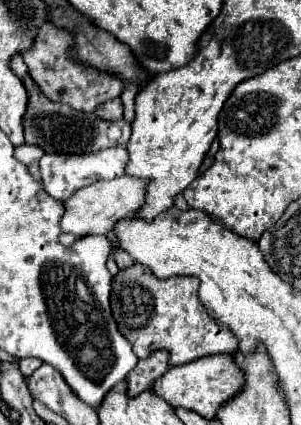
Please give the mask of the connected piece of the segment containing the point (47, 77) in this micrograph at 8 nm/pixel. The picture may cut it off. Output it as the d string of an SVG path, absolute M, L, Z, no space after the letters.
M46 22L38 28L34 44L22 50L22 58L30 70L30 76L40 86L40 90L52 102L68 104L80 112L94 112L98 104L118 98L124 88L122 82L112 74L98 74L96 70L88 70L86 66L74 62L70 58L70 46L72 46L72 34L62 28L56 28L52 22Z

